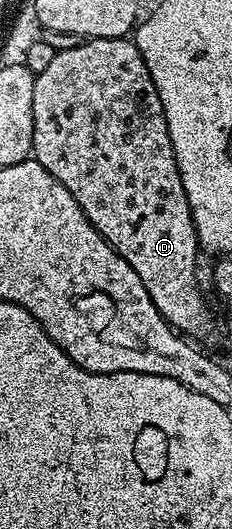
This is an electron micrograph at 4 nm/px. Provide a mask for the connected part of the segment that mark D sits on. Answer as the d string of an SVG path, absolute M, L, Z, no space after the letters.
M99 36L86 39L71 50L57 52L55 58L51 58L50 64L42 72L34 75L33 85L35 86L35 94L31 102L31 110L33 111L32 159L38 160L43 166L43 170L47 170L47 174L54 176L63 186L67 186L71 198L75 198L75 202L79 202L79 206L83 210L83 214L87 214L91 226L95 230L99 230L101 237L124 258L127 266L131 266L131 270L135 270L135 274L139 274L151 302L155 302L159 314L169 323L170 328L186 338L192 338L194 341L211 335L213 316L209 313L204 298L201 297L200 286L197 285L199 245L197 227L193 221L193 211L189 205L187 190L181 181L175 150L171 146L171 134L167 130L167 118L163 110L163 102L159 102L159 90L155 90L155 82L147 70L147 62L143 62L143 54L139 54L136 43L132 39L120 36Z

